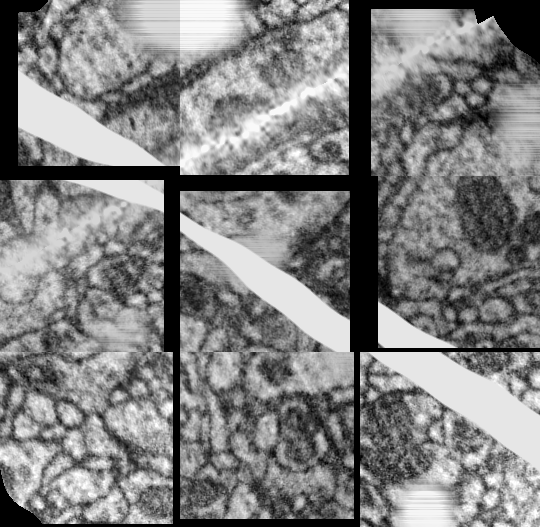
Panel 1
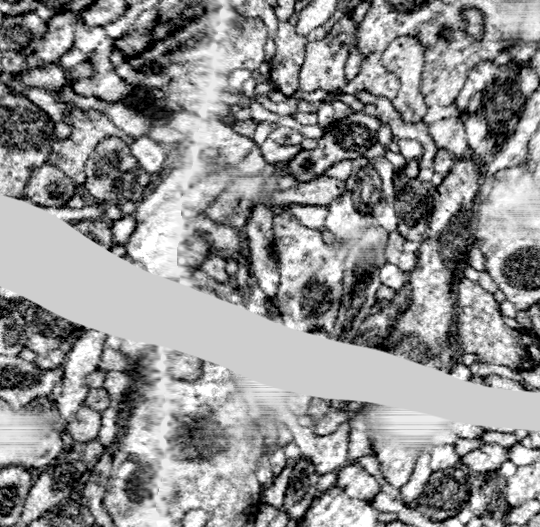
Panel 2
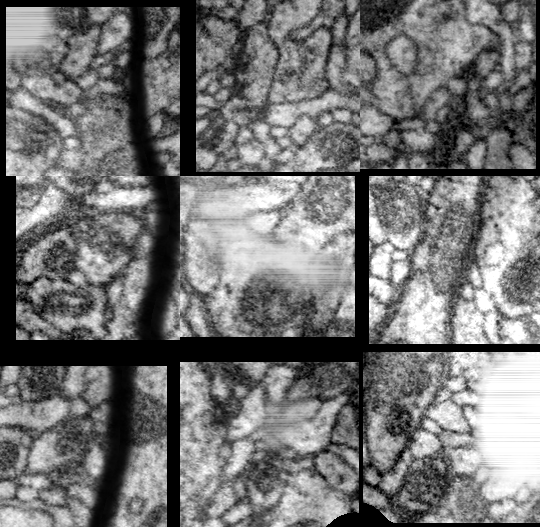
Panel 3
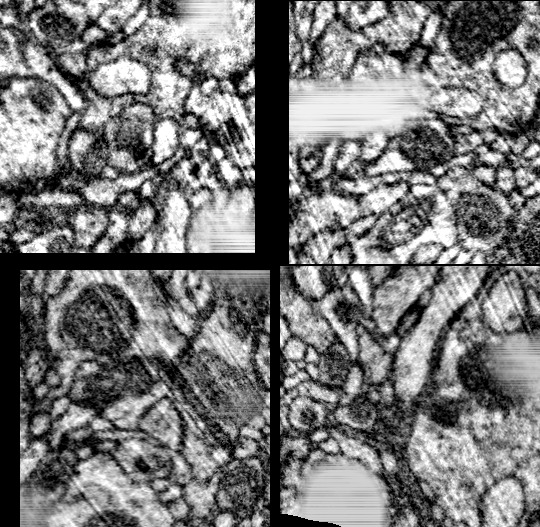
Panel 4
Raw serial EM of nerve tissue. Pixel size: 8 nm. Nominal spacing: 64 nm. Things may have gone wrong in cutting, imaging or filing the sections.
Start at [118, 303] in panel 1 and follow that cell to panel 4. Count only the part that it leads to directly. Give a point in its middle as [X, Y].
[373, 145]

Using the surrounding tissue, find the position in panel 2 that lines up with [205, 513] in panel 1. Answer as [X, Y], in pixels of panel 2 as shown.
[135, 50]

